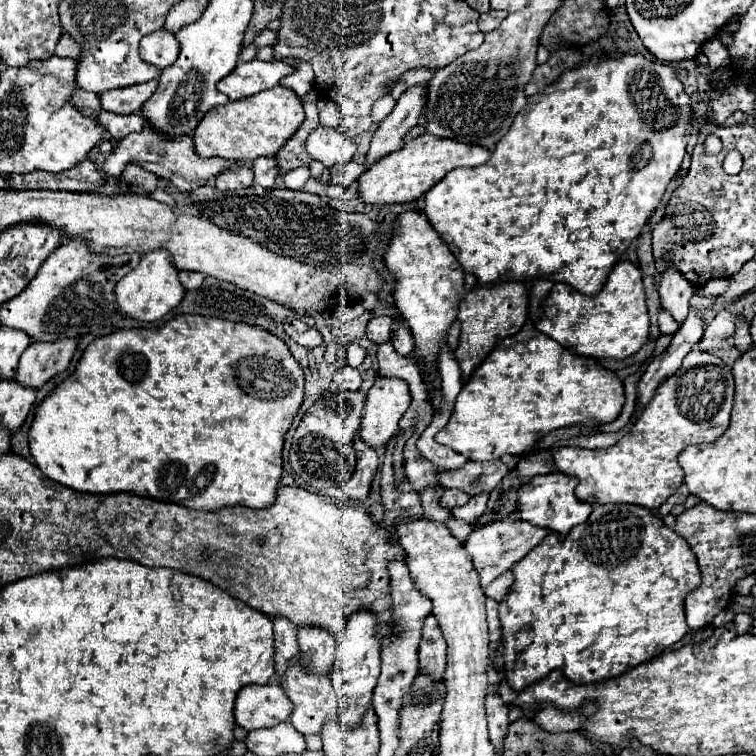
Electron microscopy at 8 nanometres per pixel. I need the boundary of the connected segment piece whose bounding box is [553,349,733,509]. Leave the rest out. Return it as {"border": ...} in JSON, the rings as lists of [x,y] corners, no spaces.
{"border":[[[693,349],[685,357],[683,367],[677,371],[677,375],[665,379],[661,387],[657,387],[653,399],[643,409],[639,421],[633,425],[629,435],[621,437],[613,447],[599,449],[599,451],[587,451],[581,447],[561,447],[555,451],[553,461],[561,473],[579,479],[575,495],[585,503],[591,503],[591,505],[633,503],[647,509],[659,509],[671,495],[675,495],[675,491],[683,483],[683,469],[677,463],[677,455],[689,445],[713,443],[717,437],[721,437],[729,427],[731,407],[733,407],[731,367],[725,365],[723,359],[711,353]]]}

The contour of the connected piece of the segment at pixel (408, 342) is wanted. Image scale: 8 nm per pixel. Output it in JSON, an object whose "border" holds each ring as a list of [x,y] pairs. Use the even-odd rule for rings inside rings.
{"border":[[[405,327],[395,329],[391,341],[393,341],[393,347],[395,347],[395,351],[397,351],[399,355],[409,357],[409,353],[413,351],[413,335],[411,335],[409,329],[405,329]]]}

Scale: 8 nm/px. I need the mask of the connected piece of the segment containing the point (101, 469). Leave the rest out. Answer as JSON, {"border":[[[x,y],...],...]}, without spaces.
{"border":[[[177,315],[157,329],[121,329],[111,335],[95,339],[71,373],[53,393],[35,409],[35,419],[29,429],[29,449],[35,465],[45,477],[79,493],[109,495],[109,493],[133,493],[145,495],[169,503],[179,503],[197,511],[217,511],[221,507],[243,505],[251,509],[271,507],[281,475],[283,475],[283,443],[285,433],[291,427],[299,407],[303,403],[303,371],[291,357],[283,339],[271,335],[261,327],[247,323],[201,317],[201,315]]]}

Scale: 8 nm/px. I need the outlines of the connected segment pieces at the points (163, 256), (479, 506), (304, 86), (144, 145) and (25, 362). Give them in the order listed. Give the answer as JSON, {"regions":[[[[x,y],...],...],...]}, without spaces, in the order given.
{"regions":[[[[157,249],[151,253],[145,253],[139,261],[139,265],[129,271],[117,285],[115,285],[115,297],[117,307],[125,317],[137,319],[137,321],[159,321],[163,319],[171,309],[175,309],[185,295],[185,287],[181,285],[177,277],[177,269],[171,263],[171,257],[165,249]]],[[[475,495],[475,497],[471,497],[463,507],[457,507],[457,509],[453,509],[451,513],[453,513],[453,517],[457,517],[457,519],[463,519],[463,521],[467,521],[467,523],[475,523],[483,513],[485,513],[485,509],[487,509],[487,495]]],[[[289,59],[287,63],[291,63],[295,71],[291,75],[283,77],[281,79],[281,85],[293,89],[299,97],[303,97],[313,87],[313,69],[311,69],[309,63],[297,61],[297,59]]],[[[145,123],[145,129],[141,133],[131,133],[125,139],[121,139],[113,153],[109,153],[103,161],[103,173],[107,177],[119,177],[125,169],[127,163],[135,163],[141,165],[143,169],[147,169],[149,173],[161,175],[167,181],[171,181],[179,191],[193,191],[201,185],[205,185],[209,179],[225,173],[225,171],[233,171],[239,167],[239,163],[235,161],[227,161],[227,159],[201,159],[195,153],[195,145],[193,139],[189,135],[185,137],[177,137],[177,139],[167,139],[163,133],[153,133],[153,129],[149,127],[149,123]]],[[[59,339],[55,343],[31,343],[21,355],[15,381],[31,389],[43,387],[47,381],[69,367],[75,347],[75,339]]]]}

